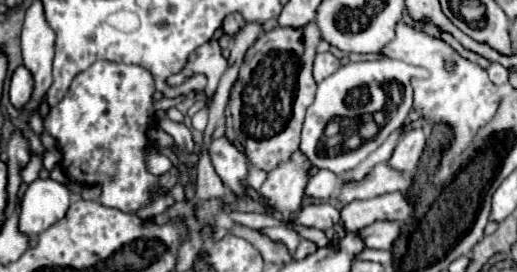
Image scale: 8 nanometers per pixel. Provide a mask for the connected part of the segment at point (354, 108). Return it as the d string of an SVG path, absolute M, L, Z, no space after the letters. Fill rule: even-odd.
M375 60L375 62L349 62L345 66L341 66L335 74L331 74L329 78L325 78L319 86L317 86L317 96L315 102L309 106L307 110L307 118L303 124L303 134L301 134L301 152L317 166L317 168L327 168L335 174L341 174L345 170L355 168L357 164L361 164L379 144L383 144L383 140L403 124L403 120L407 118L407 112L413 106L413 86L411 80L417 78L421 74L421 68L415 68L411 64L405 64L401 60ZM375 112L383 112L385 114L385 126L379 128L379 132L375 134L375 138L363 142L357 148L347 148L345 144L327 144L325 142L325 128L331 120L357 120L363 114L375 114Z

